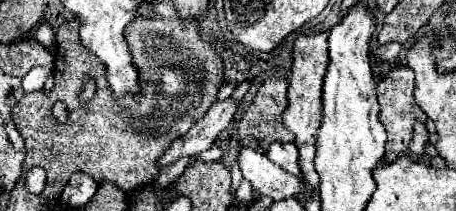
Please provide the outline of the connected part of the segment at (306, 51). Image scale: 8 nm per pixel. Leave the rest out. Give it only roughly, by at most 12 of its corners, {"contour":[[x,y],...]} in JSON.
{"contour":[[327,33],[293,45],[289,107],[283,123],[297,135],[303,181],[313,167],[321,89],[329,65]]}

